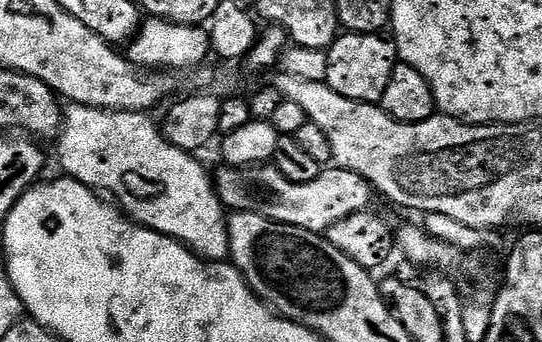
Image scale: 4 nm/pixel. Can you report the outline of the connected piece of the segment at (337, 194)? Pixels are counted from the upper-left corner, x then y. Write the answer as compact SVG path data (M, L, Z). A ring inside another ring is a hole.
M268 163L248 164L245 168L221 166L215 172L217 197L230 213L250 212L277 224L299 226L308 232L328 233L329 227L370 207L371 189L366 180L346 168L326 167L311 182L295 182Z

